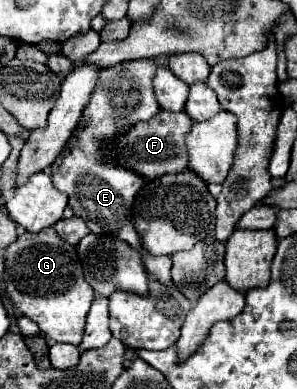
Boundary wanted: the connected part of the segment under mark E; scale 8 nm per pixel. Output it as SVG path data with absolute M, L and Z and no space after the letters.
M137 59L119 63L107 69L101 69L99 83L91 95L89 105L85 107L83 117L87 117L87 127L79 133L79 141L71 147L69 153L63 155L57 171L53 173L53 185L59 191L69 195L69 205L73 207L75 215L79 215L91 233L113 235L131 247L139 249L145 261L145 269L153 275L159 283L171 285L171 257L153 257L143 251L137 231L131 223L131 205L137 191L143 187L145 179L133 171L125 171L115 163L101 163L99 159L99 145L107 139L113 139L119 131L125 131L129 125L137 121L147 121L159 111L159 103L151 89L151 79L155 73L155 61Z

